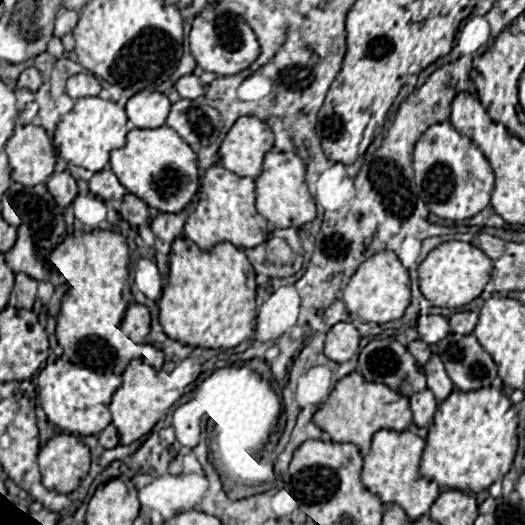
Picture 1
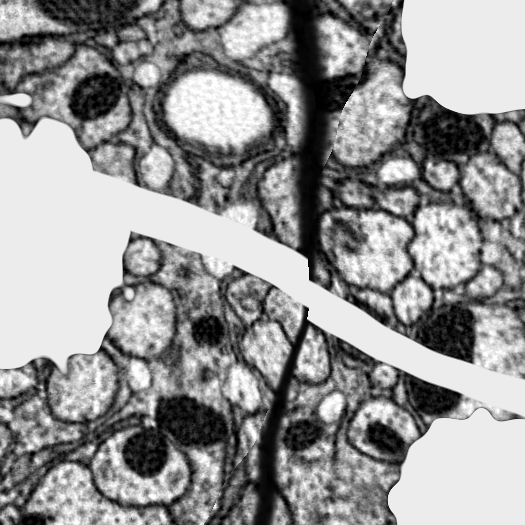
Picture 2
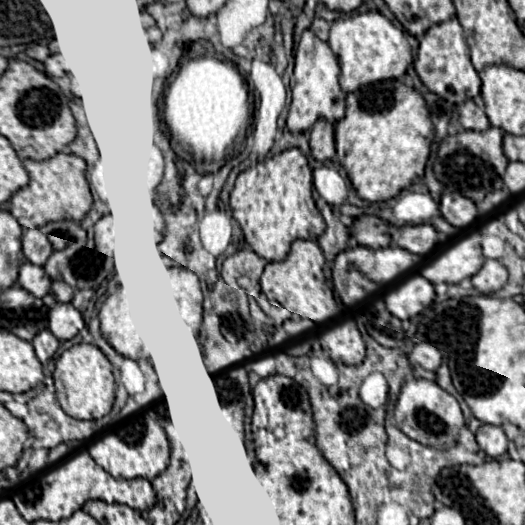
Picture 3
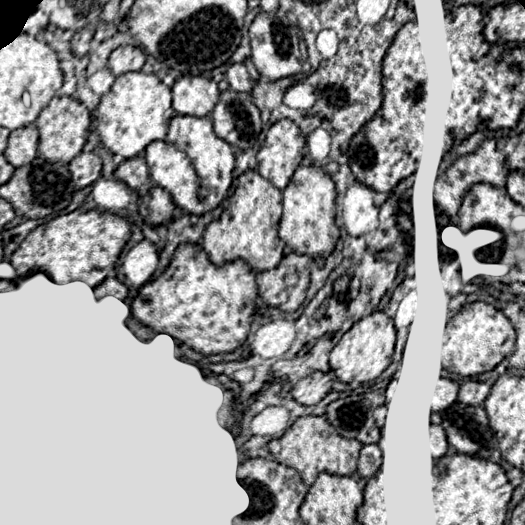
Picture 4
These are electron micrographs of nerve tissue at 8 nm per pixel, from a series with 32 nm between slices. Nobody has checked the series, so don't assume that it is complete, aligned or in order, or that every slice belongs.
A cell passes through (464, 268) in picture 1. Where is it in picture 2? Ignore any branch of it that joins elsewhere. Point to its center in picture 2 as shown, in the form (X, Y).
(82, 386)

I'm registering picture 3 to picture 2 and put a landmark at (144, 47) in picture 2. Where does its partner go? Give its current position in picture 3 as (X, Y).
(154, 34)

